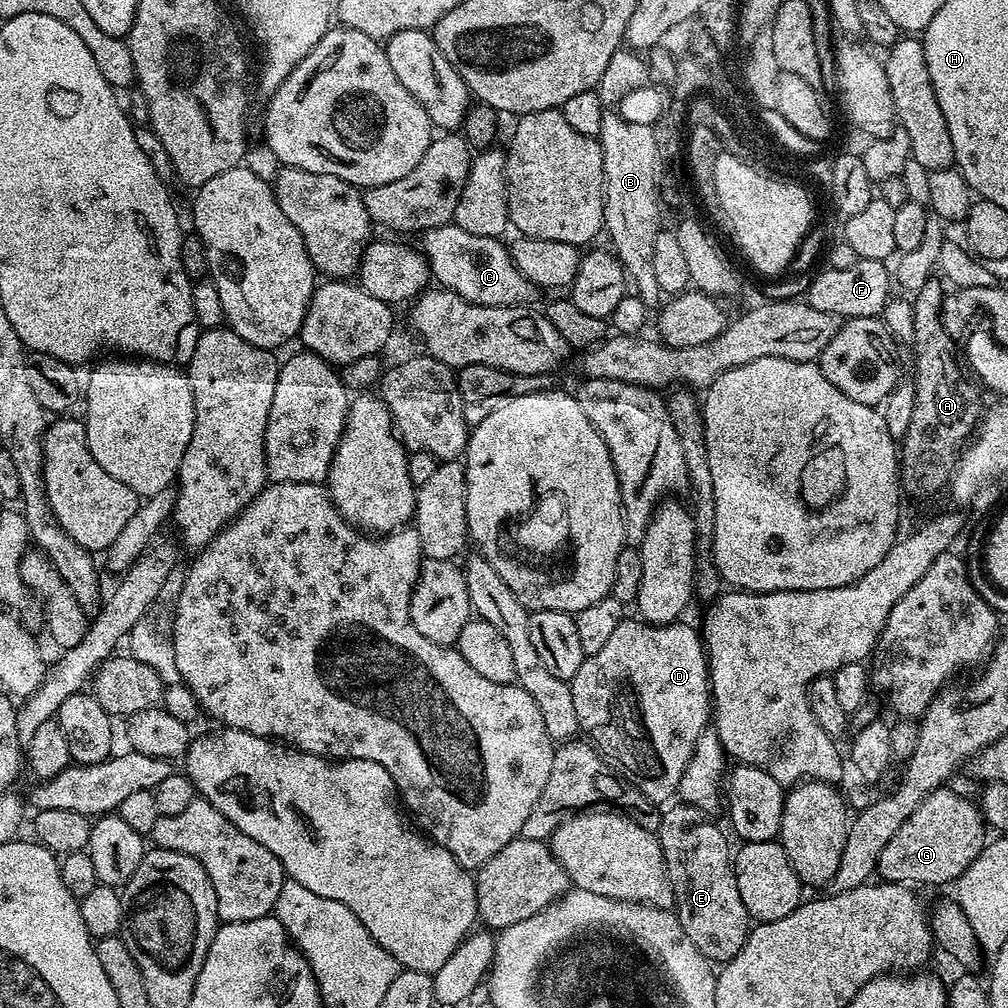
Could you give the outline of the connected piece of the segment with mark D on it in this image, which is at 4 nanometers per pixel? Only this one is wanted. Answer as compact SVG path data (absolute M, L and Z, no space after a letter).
M625 618L618 622L612 637L598 654L584 657L578 674L570 681L580 732L601 756L613 765L621 764L628 771L627 783L642 790L642 794L658 806L679 793L682 774L694 754L698 738L709 727L713 711L702 636L684 623L648 624L639 618Z

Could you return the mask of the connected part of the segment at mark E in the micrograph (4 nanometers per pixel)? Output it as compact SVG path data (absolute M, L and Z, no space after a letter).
M683 802L672 806L660 817L658 835L668 881L676 894L674 911L680 917L682 930L686 930L686 938L698 946L705 958L727 962L742 950L750 931L750 917L746 906L742 906L742 894L738 894L733 849L728 849L723 830L709 813Z

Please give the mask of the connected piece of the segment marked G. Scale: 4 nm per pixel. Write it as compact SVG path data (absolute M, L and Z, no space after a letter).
M941 786L902 822L898 834L886 842L880 855L878 876L884 882L903 882L909 886L916 884L951 885L978 858L983 850L986 821L980 805L975 799L967 800L959 796L952 786Z

